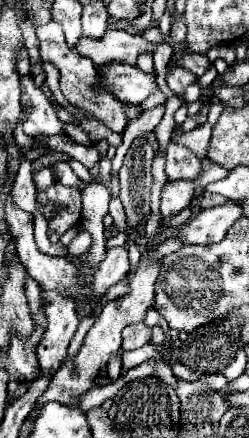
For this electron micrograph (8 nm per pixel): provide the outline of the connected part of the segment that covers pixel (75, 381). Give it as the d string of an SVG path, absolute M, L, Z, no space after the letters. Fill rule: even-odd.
M156 246L148 248L148 252L142 254L140 258L140 266L134 274L128 274L130 276L130 294L120 298L120 300L112 300L108 302L100 314L96 316L96 322L94 326L90 328L90 332L86 334L78 354L74 358L68 358L62 368L54 374L50 386L46 388L44 396L40 396L40 400L36 402L34 408L42 408L46 402L60 402L60 404L66 404L70 408L78 408L78 398L82 394L86 394L94 382L102 376L106 376L106 368L108 368L108 362L112 358L112 354L120 354L120 346L122 346L122 330L130 324L138 324L144 320L144 314L150 306L154 306L154 282L156 282L156 276L158 276L158 268L160 268L160 262L150 262L150 256L152 252L156 250Z

